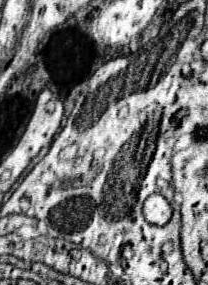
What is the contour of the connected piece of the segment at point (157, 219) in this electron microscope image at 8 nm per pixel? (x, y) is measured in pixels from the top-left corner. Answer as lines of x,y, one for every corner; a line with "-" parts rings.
150,194
144,200
144,218
150,224
164,226
170,220
170,216
172,216
172,206
162,194

